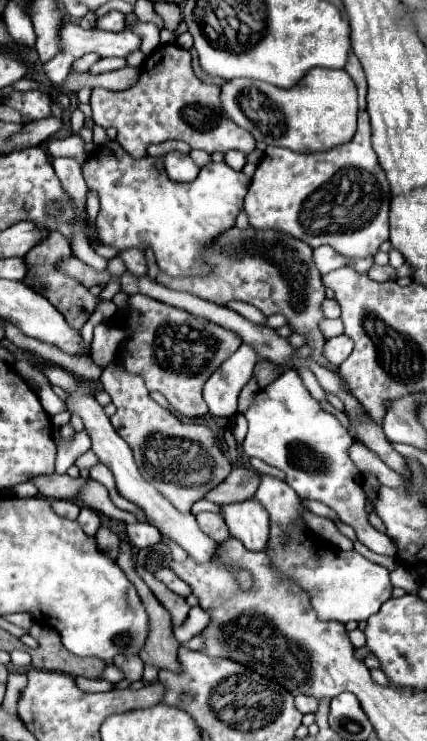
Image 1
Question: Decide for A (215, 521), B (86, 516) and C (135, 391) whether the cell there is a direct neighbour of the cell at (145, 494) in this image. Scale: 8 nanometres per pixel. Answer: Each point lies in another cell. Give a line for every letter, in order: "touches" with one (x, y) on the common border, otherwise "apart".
A: touches (204, 532)
B: apart
C: touches (141, 473)

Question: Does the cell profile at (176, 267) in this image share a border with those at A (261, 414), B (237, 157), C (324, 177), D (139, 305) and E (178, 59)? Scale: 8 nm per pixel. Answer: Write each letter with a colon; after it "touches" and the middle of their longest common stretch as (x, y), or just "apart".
A: apart
B: touches (231, 167)
C: touches (246, 192)
D: apart
E: touches (128, 152)

